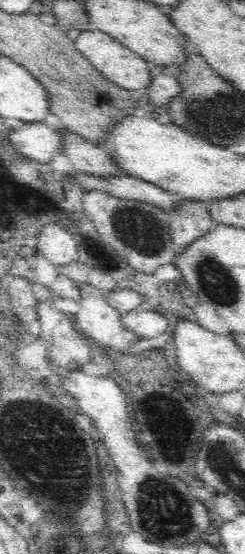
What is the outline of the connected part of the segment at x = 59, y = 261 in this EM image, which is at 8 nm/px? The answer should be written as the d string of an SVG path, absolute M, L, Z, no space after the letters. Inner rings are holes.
M58 224L43 226L34 248L36 254L42 254L40 256L56 268L66 266L76 258L76 243L72 235Z

